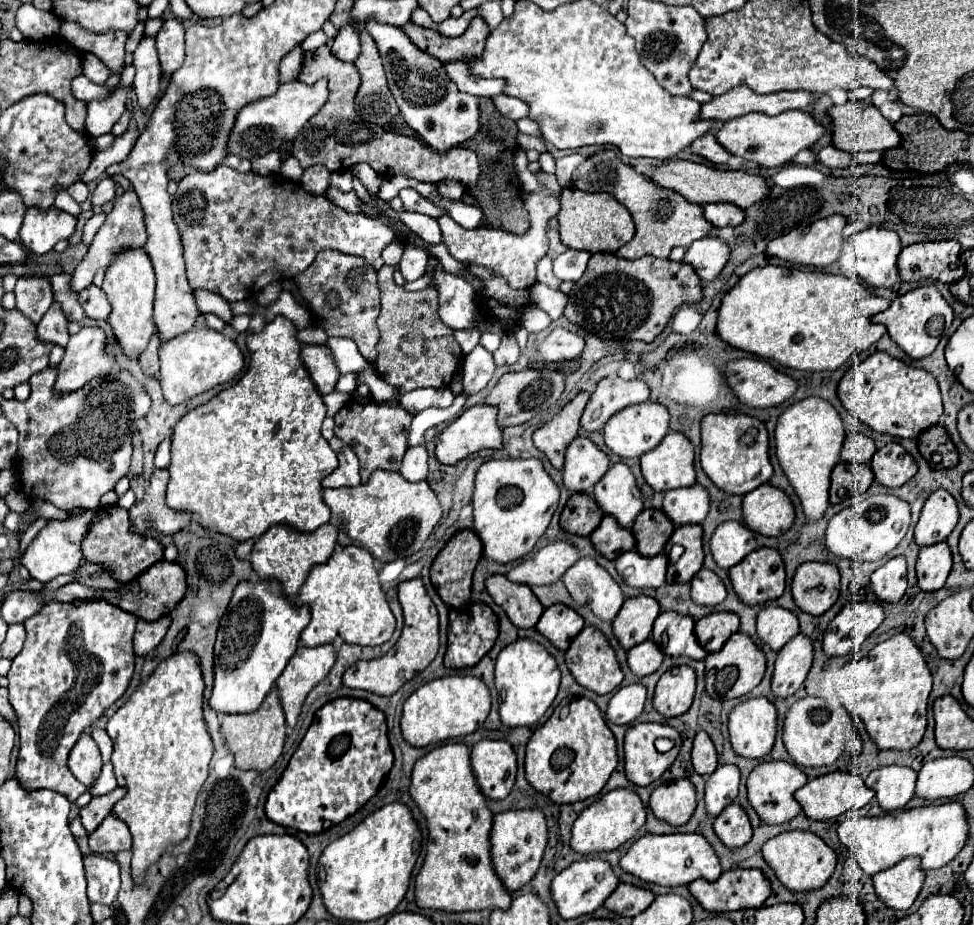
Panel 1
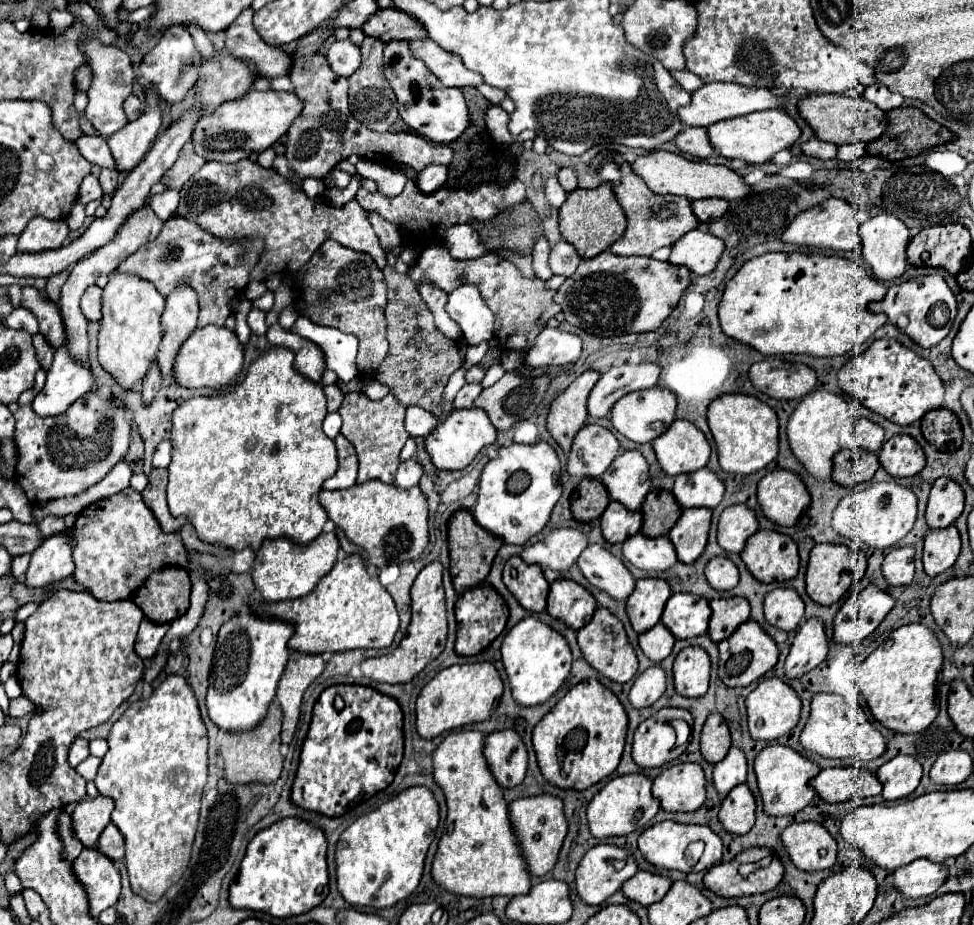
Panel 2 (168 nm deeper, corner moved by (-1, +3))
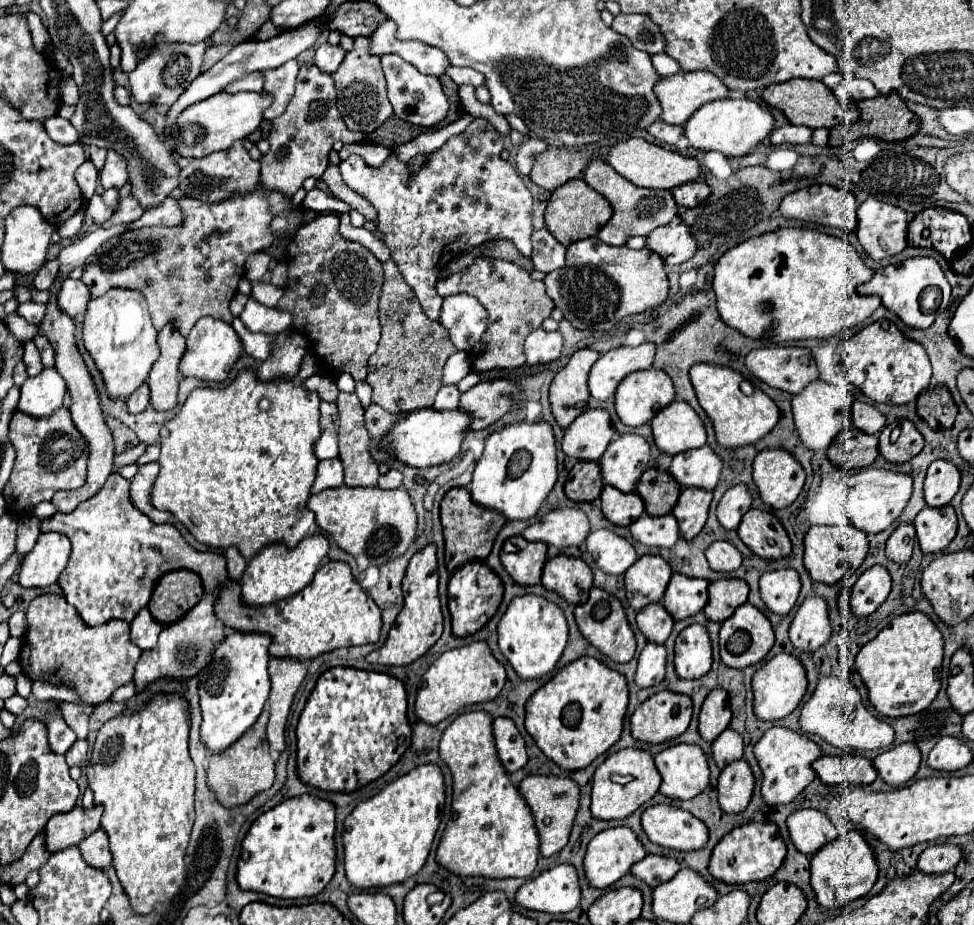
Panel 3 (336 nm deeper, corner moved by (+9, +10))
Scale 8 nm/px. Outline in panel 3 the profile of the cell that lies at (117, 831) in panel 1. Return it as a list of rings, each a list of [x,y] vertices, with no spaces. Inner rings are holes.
[[[101,828],[83,840],[79,844],[79,850],[81,850],[81,856],[85,858],[85,862],[89,866],[99,868],[99,870],[105,870],[105,868],[111,866],[109,840],[107,840],[107,836]]]

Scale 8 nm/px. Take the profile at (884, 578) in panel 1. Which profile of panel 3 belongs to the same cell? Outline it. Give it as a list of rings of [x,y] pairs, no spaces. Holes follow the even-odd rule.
[[[911,522],[899,524],[895,528],[895,532],[889,536],[887,540],[887,548],[885,554],[887,558],[903,564],[911,558],[911,550],[913,550],[913,542],[915,542],[915,528]]]

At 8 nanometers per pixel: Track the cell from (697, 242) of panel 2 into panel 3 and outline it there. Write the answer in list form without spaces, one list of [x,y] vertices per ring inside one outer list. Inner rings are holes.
[[[679,222],[659,226],[653,232],[649,232],[645,236],[645,246],[657,252],[663,258],[663,262],[669,266],[683,264],[697,250],[697,242],[693,240],[691,232]]]

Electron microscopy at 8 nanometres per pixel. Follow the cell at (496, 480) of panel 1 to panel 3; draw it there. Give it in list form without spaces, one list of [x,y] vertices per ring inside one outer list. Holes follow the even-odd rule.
[[[517,422],[493,432],[477,460],[469,492],[485,508],[503,512],[507,520],[533,518],[557,482],[557,450],[549,422]]]

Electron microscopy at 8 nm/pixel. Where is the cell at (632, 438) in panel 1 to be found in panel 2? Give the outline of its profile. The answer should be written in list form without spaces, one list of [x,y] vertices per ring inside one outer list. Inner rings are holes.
[[[659,387],[643,389],[643,391],[635,391],[631,395],[625,395],[623,399],[619,399],[613,405],[611,423],[629,441],[651,443],[661,433],[665,433],[669,429],[669,425],[675,421],[675,407],[677,407],[677,403],[675,403],[675,395],[671,395],[671,391],[659,389]]]

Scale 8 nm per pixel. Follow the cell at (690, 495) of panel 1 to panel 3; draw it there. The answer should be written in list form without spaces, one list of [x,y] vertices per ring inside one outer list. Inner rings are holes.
[[[705,444],[701,448],[681,452],[673,456],[669,474],[683,488],[705,488],[713,490],[721,474],[721,458]]]

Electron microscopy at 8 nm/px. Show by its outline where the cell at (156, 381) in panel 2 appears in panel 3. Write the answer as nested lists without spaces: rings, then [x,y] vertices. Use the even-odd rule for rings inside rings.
[[[143,384],[137,392],[133,392],[133,396],[129,396],[127,400],[127,410],[131,414],[139,414],[149,406],[149,386]]]

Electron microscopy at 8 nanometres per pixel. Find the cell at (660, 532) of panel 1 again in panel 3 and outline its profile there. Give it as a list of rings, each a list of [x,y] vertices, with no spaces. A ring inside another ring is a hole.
[[[647,468],[637,484],[637,494],[645,500],[645,510],[651,516],[663,516],[673,510],[681,494],[681,486],[667,470]]]

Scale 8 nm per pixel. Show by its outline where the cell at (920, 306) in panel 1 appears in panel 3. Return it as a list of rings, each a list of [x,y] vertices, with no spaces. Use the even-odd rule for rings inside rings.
[[[917,256],[909,258],[899,266],[885,266],[873,274],[873,278],[865,284],[861,284],[859,294],[865,296],[881,296],[883,306],[893,310],[907,326],[911,328],[929,328],[937,316],[937,312],[943,312],[951,298],[951,286],[935,258]]]

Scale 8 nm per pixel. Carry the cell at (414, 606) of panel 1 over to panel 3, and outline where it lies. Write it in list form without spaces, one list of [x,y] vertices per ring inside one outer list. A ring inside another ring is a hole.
[[[431,542],[423,550],[413,554],[403,578],[403,596],[405,596],[403,610],[399,612],[395,624],[391,626],[387,642],[379,650],[373,650],[367,656],[369,664],[407,666],[417,658],[421,658],[439,640],[443,632],[443,616],[441,616],[441,606],[437,596],[437,584],[439,584],[437,556],[435,556],[435,544]]]

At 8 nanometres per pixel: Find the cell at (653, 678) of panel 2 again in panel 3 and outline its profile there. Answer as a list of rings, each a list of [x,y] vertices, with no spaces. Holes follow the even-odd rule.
[[[647,642],[639,656],[639,666],[637,666],[637,676],[635,676],[637,686],[647,688],[647,686],[659,684],[665,676],[665,666],[667,666],[665,644]]]

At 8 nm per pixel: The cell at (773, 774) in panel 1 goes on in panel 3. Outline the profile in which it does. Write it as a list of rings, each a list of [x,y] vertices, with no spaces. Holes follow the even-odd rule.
[[[773,726],[769,728],[763,738],[753,748],[761,772],[763,772],[763,788],[761,794],[767,804],[789,804],[809,782],[815,778],[815,770],[811,768],[811,762],[821,756],[821,748],[809,740],[807,736],[801,736],[789,728]]]

